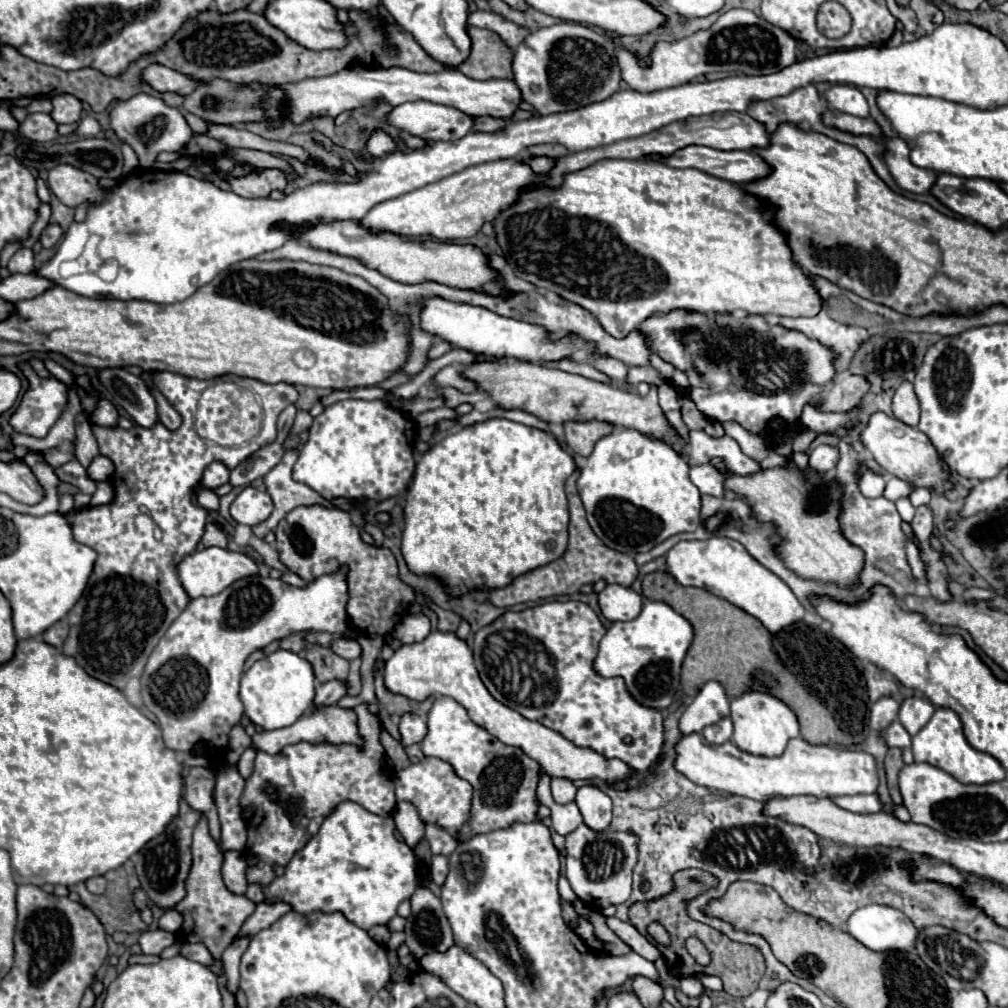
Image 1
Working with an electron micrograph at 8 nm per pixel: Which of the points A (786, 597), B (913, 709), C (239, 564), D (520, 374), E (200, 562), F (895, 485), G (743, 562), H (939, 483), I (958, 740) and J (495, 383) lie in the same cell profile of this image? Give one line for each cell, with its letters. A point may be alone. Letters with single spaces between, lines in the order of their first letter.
A G
B
C E
D J
F
H
I

